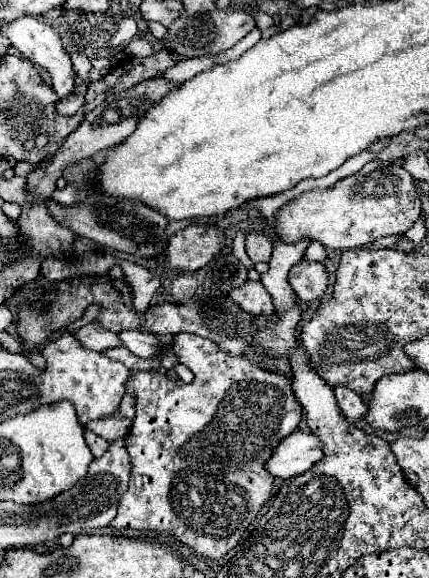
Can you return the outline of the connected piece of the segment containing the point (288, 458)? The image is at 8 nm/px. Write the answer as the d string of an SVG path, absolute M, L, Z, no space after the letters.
M295 430L277 444L271 458L265 462L265 470L279 480L287 480L303 474L321 458L323 448L319 446L319 438L313 438L309 432Z

